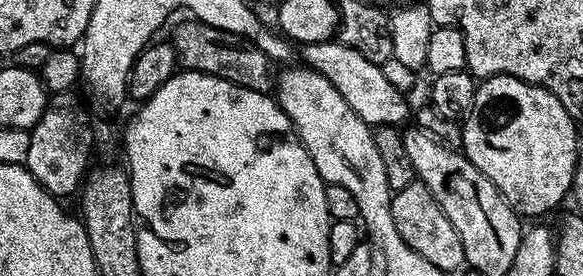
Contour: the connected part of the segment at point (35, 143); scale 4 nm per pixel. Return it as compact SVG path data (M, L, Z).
M74 91L57 92L48 99L45 110L41 118L29 129L31 137L29 138L29 154L27 155L25 166L29 174L39 183L44 190L56 198L71 196L80 191L81 185L89 171L91 160L91 147L95 144L95 132L91 129L91 116L87 113L88 105L75 97Z

